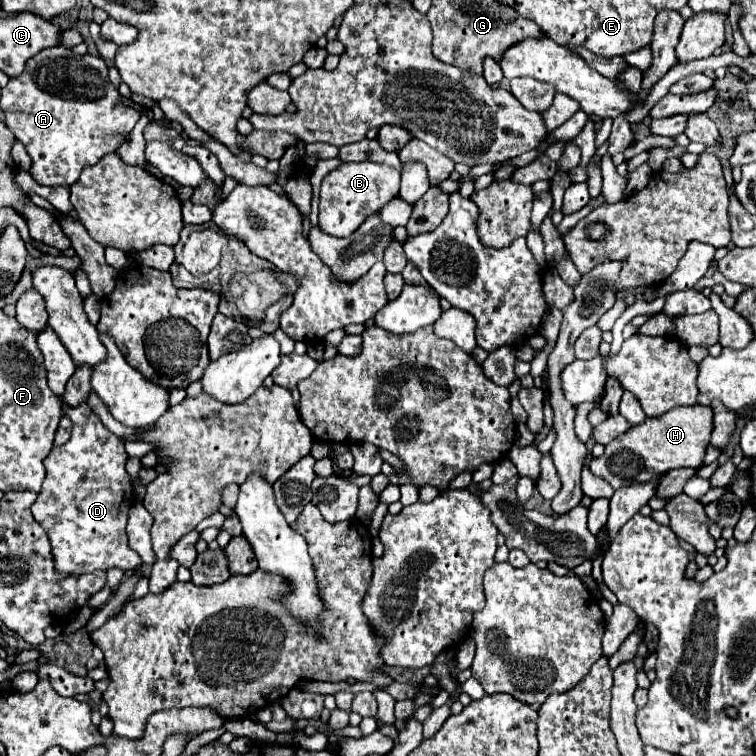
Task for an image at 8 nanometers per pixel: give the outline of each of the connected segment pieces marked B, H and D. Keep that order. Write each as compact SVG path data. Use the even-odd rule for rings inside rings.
M370 161L342 163L322 179L318 227L328 235L348 237L362 225L362 221L366 221L370 215L380 213L382 207L398 195L398 189L400 189L400 173L388 165Z
M690 405L690 407L674 407L662 417L646 419L638 427L630 427L622 437L616 437L606 445L602 457L594 457L590 463L590 471L608 481L612 489L620 489L624 485L646 483L662 473L680 467L700 469L704 465L704 455L710 443L710 435L714 429L714 411L710 405Z
M62 403L62 413L72 421L72 437L66 445L54 447L50 455L44 459L44 467L46 467L44 485L38 499L32 505L34 519L44 527L44 531L50 537L54 567L58 573L64 575L108 571L112 567L134 571L142 563L142 559L134 549L130 549L126 535L128 509L132 505L134 495L132 495L130 477L126 473L128 455L124 451L124 443L114 433L110 433L102 425L102 421L98 421L98 417L92 413L92 409L86 403L80 403L76 407Z

